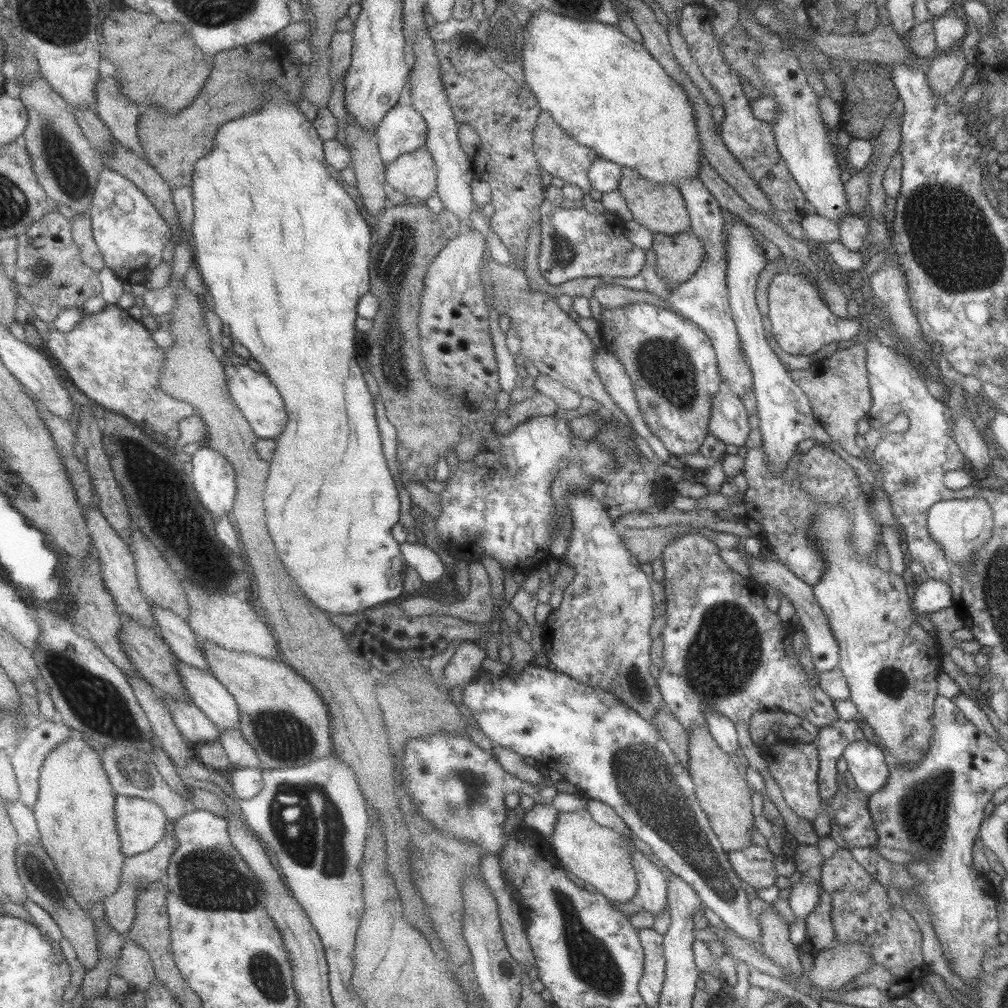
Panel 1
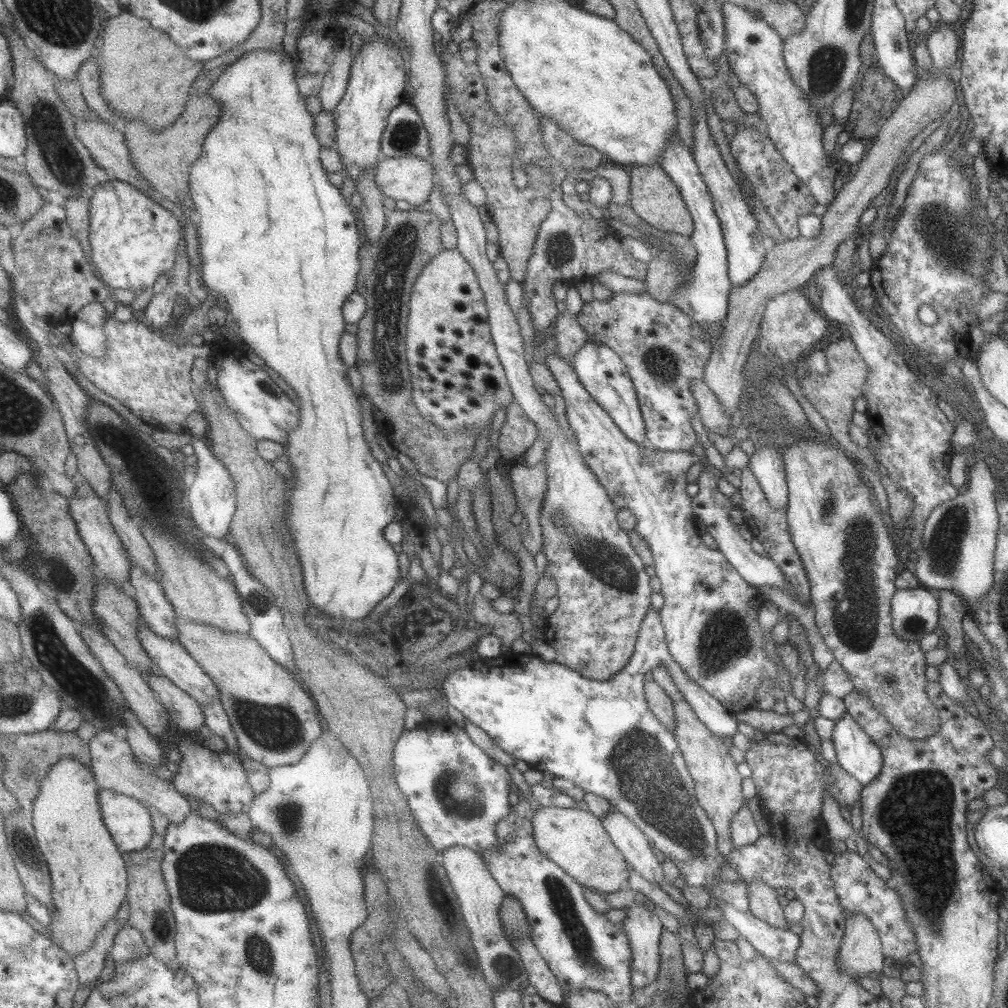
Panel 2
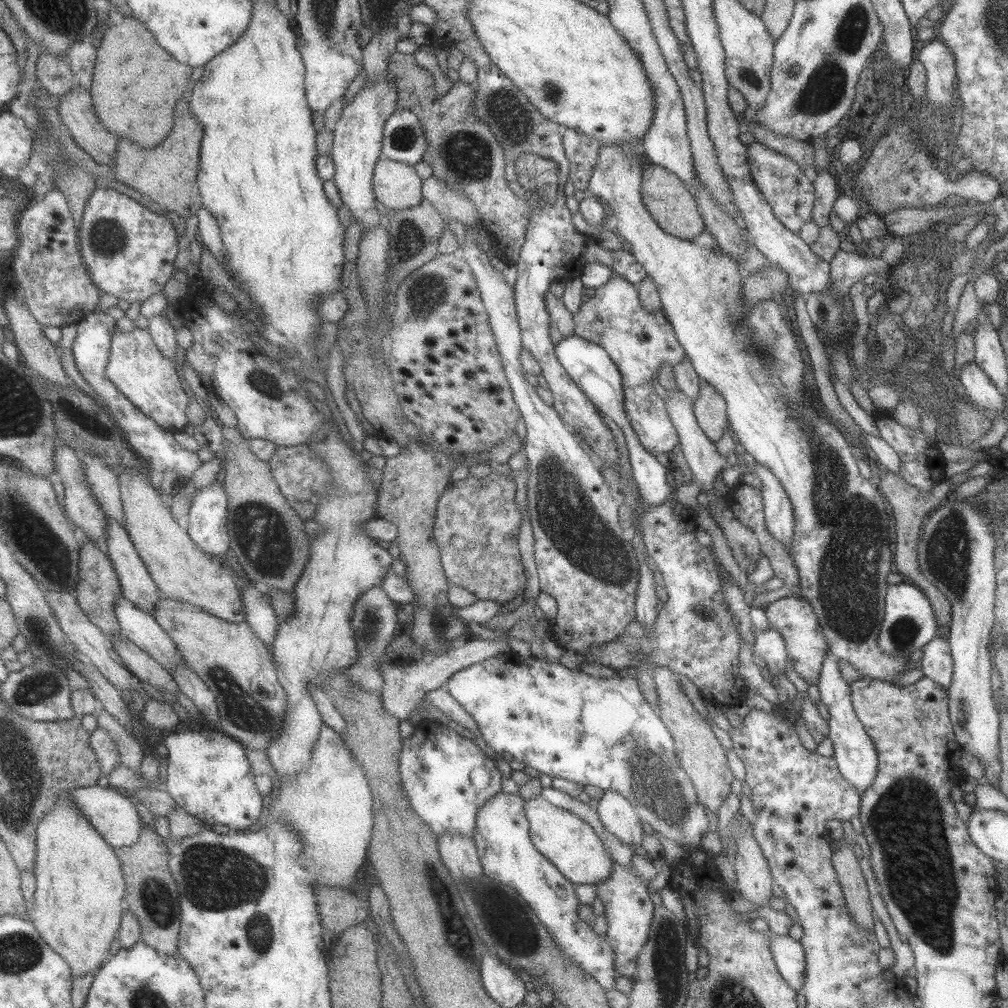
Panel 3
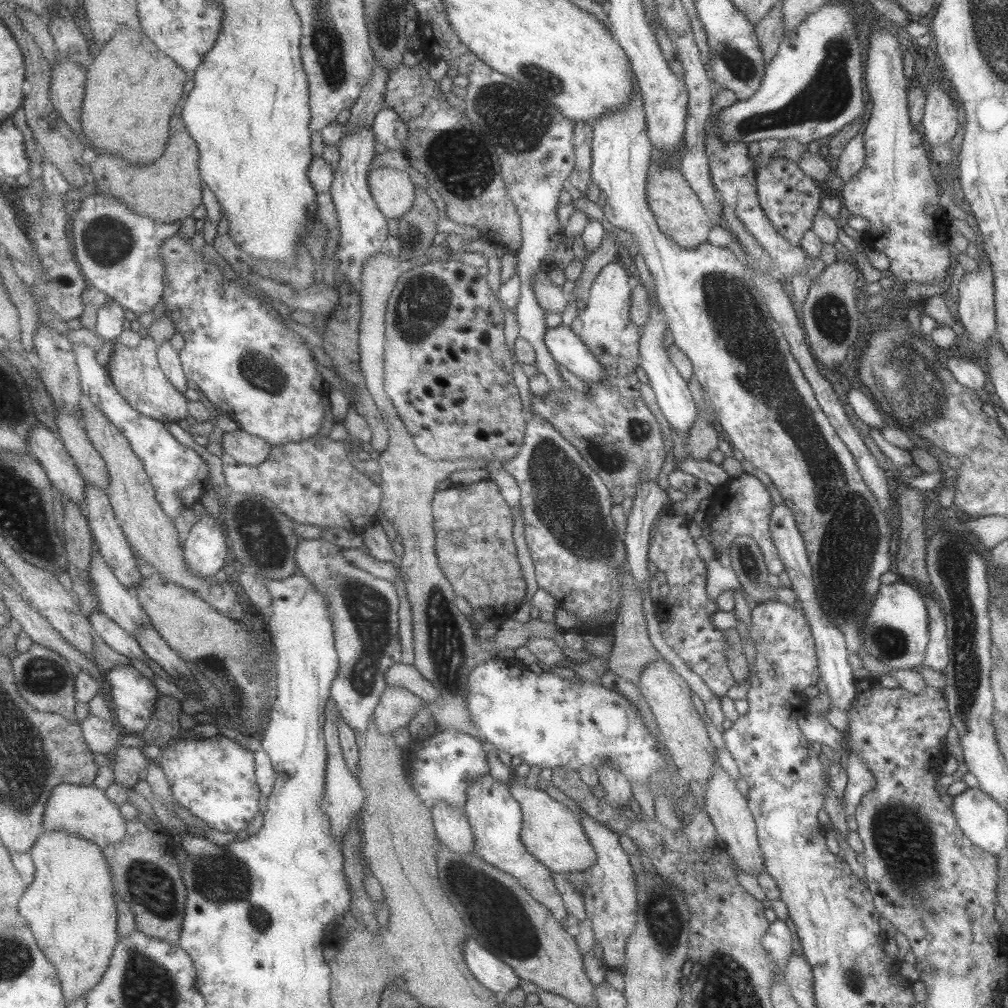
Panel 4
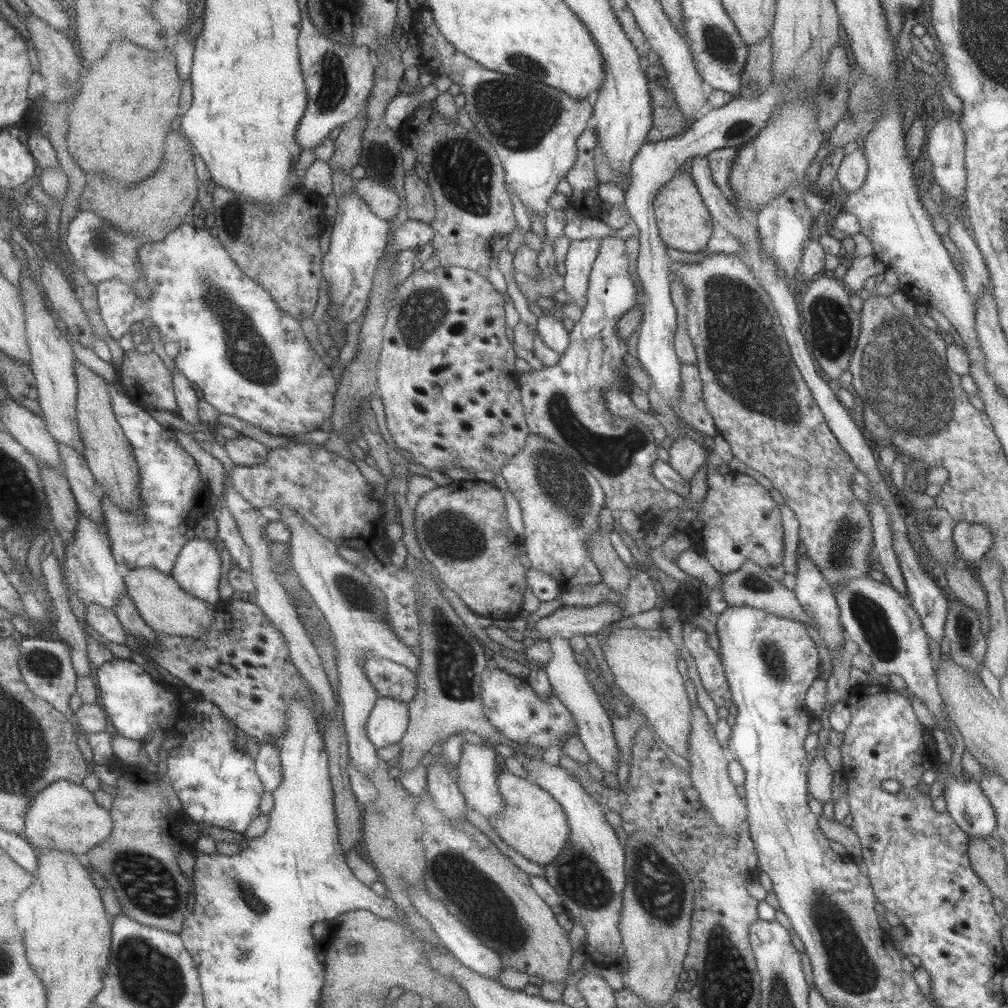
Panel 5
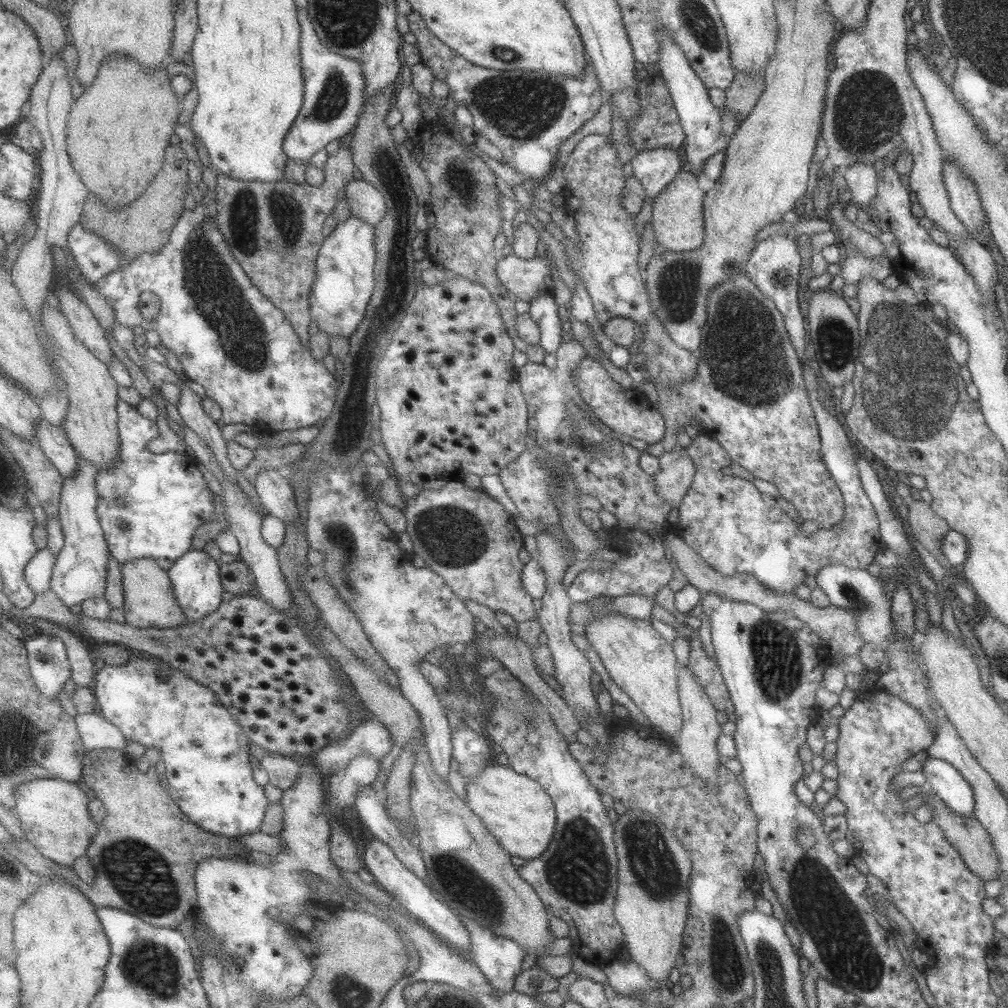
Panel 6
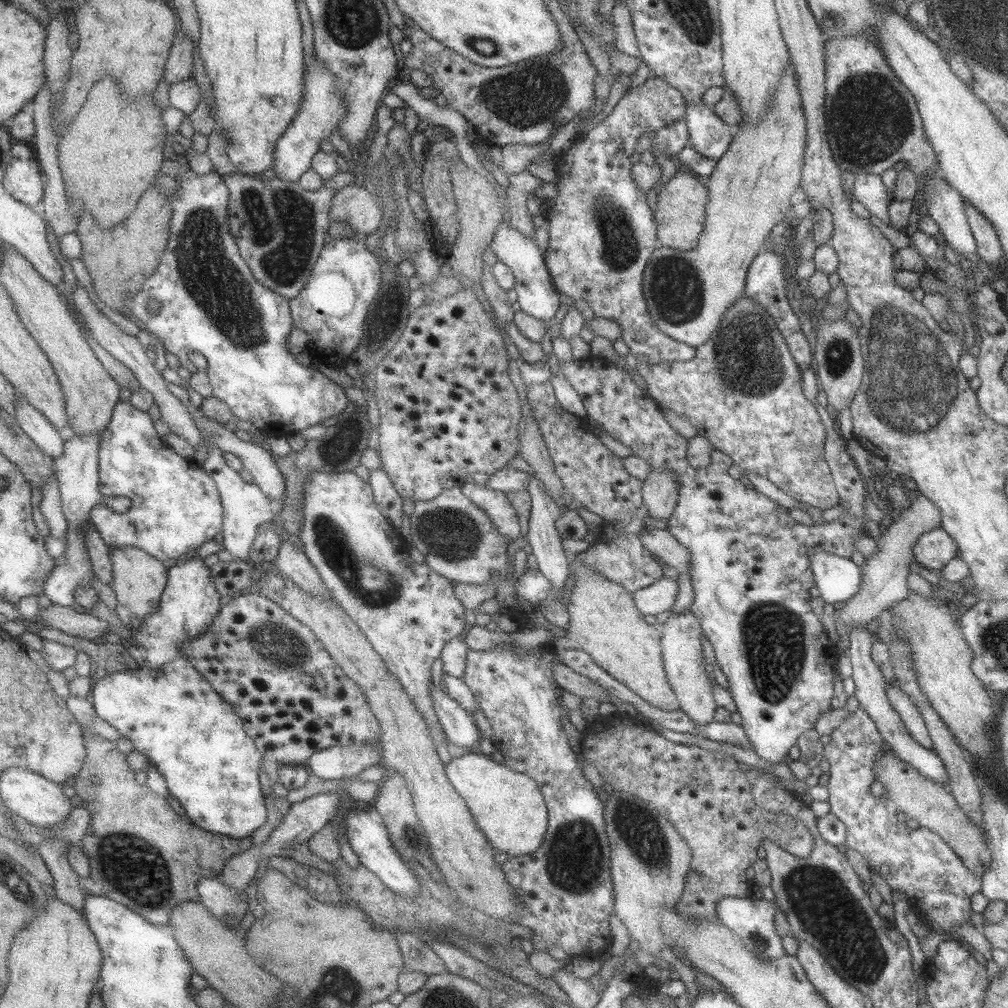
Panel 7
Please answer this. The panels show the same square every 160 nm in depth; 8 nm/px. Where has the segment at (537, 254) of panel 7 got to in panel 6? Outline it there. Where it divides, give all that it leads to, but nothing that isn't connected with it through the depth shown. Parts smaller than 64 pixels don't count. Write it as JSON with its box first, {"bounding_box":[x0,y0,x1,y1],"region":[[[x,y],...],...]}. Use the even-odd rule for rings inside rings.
{"bounding_box":[527,294,563,353],"region":[[[539,294],[533,300],[529,300],[529,310],[527,314],[537,323],[540,330],[540,345],[543,350],[555,353],[563,333],[559,314],[557,313],[557,304],[553,300],[553,294]]]}

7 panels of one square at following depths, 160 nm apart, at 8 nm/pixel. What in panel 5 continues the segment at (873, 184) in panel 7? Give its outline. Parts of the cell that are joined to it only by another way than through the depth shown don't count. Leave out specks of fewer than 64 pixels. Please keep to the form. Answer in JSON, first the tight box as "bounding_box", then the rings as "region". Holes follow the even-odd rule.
{"bounding_box":[835,147,867,193],"region":[[[850,147],[843,156],[835,178],[841,184],[842,192],[851,193],[863,187],[867,175],[867,161],[862,148]]]}

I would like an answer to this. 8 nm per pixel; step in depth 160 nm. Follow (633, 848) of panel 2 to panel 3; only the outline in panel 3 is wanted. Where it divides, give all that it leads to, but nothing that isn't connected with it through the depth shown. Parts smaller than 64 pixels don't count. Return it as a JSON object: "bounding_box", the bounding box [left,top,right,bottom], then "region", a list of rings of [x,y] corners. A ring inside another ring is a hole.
{"bounding_box":[596,790,643,847],"region":[[[614,790],[602,791],[596,803],[596,813],[604,829],[628,847],[631,844],[639,846],[643,831],[631,803]]]}

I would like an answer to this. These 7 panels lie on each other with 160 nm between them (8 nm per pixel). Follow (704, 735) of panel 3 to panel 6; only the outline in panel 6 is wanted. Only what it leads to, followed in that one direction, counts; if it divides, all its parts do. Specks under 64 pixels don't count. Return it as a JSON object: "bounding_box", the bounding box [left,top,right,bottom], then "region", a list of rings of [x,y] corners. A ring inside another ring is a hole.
{"bounding_box":[584,612,682,739],"region":[[[616,612],[601,613],[584,626],[584,634],[609,679],[627,694],[651,726],[659,726],[658,733],[666,739],[677,736],[682,715],[677,692],[678,664],[671,644],[661,638],[648,619],[639,620]]]}

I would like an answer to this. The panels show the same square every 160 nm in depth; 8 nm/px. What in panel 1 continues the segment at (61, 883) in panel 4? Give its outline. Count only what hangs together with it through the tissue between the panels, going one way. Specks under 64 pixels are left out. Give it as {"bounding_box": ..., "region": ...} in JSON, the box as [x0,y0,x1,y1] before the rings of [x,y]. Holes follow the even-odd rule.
{"bounding_box":[34,735,123,911],"region":[[[74,735],[57,747],[41,768],[40,797],[34,813],[41,831],[42,846],[51,855],[61,878],[68,886],[71,896],[85,911],[92,910],[94,902],[101,902],[116,894],[122,878],[123,854],[119,852],[119,833],[116,831],[115,796],[109,785],[108,774],[101,768],[97,750],[93,750],[81,735]]]}

